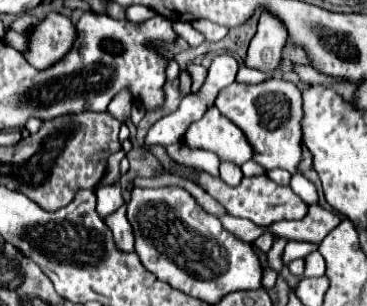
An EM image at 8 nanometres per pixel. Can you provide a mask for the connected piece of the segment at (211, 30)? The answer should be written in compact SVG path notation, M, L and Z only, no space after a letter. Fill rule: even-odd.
M197 19L197 21L193 21L193 27L199 29L199 31L205 35L207 41L219 41L219 39L223 39L223 37L227 35L227 27L221 27L221 25L211 23L211 21L207 21L207 19Z

